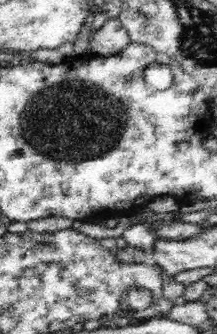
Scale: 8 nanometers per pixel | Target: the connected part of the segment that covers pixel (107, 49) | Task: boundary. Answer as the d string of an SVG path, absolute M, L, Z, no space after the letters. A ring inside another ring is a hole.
M119 17L110 18L89 36L87 50L89 55L98 57L118 54L130 41Z

